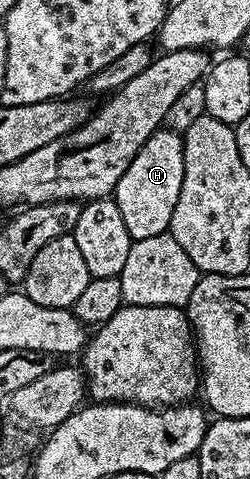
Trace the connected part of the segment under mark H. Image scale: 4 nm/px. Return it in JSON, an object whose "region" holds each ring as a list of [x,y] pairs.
{"region":[[[169,127],[156,130],[148,143],[144,143],[144,147],[140,147],[140,151],[128,163],[128,171],[120,175],[120,183],[116,183],[112,194],[112,200],[120,207],[124,227],[128,227],[131,242],[151,238],[169,230],[172,211],[176,207],[176,199],[180,197],[183,175],[182,133]]]}

